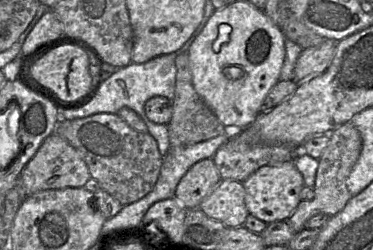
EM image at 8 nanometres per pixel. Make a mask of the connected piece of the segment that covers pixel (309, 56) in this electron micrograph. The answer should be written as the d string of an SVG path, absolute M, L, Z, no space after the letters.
M326 39L321 44L302 49L295 67L293 81L299 83L309 81L318 74L322 74L330 65L338 41Z

